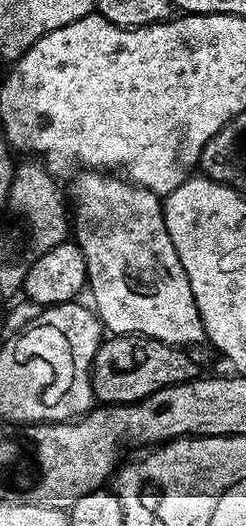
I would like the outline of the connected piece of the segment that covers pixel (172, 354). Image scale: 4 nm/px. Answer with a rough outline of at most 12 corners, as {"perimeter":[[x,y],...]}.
{"perimeter":[[138,336],[99,343],[94,401],[140,402],[196,377],[186,349]]}

